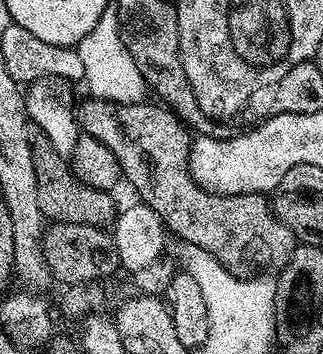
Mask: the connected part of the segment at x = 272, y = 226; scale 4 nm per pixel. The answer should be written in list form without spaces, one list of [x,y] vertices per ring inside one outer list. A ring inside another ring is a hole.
[[[86,99],[80,109],[80,129],[85,136],[100,139],[122,168],[125,184],[130,184],[138,192],[137,200],[150,205],[156,215],[166,224],[167,230],[179,238],[179,242],[195,245],[208,251],[225,269],[239,275],[258,275],[263,271],[281,271],[286,268],[294,254],[296,242],[292,231],[274,214],[271,202],[260,193],[241,193],[224,195],[210,193],[201,189],[190,174],[191,130],[183,125],[182,120],[161,103],[150,105],[146,101],[137,101],[134,105],[115,105],[112,101]]]

